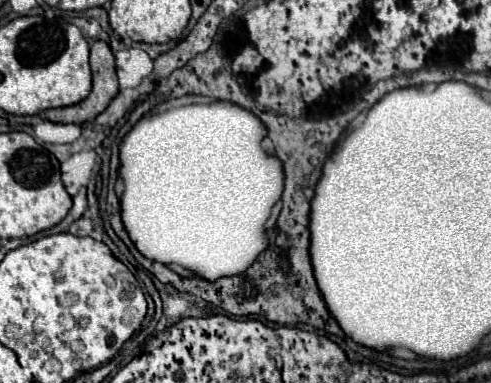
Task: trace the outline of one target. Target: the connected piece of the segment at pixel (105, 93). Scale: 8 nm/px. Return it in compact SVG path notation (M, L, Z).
M107 42L91 44L91 70L93 70L93 90L91 94L73 106L53 108L45 112L45 118L61 124L85 124L101 114L109 102L119 92L117 74L115 74L115 56Z

